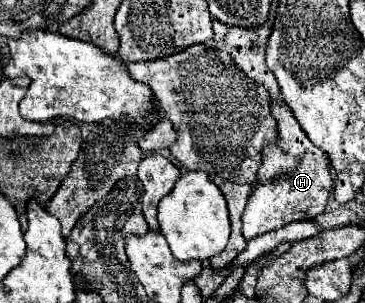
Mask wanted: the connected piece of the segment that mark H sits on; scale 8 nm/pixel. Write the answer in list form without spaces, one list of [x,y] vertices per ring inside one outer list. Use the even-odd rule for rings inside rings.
[[[282,99],[270,103],[276,119],[278,141],[268,143],[262,149],[262,165],[258,169],[258,185],[248,197],[246,211],[242,215],[242,235],[248,239],[264,235],[272,229],[280,229],[292,221],[312,221],[316,215],[326,211],[328,197],[332,193],[330,159],[318,149],[308,135],[302,131],[294,113]]]

